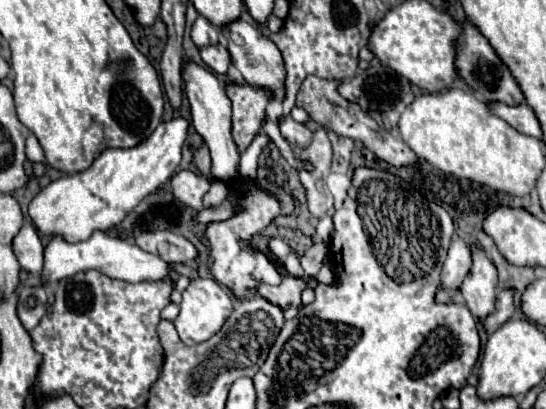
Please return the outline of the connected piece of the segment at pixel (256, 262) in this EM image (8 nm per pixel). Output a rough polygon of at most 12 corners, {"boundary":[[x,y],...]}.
{"boundary":[[253,182],[239,186],[237,214],[205,234],[215,280],[237,300],[281,284],[249,238],[279,216]]}

